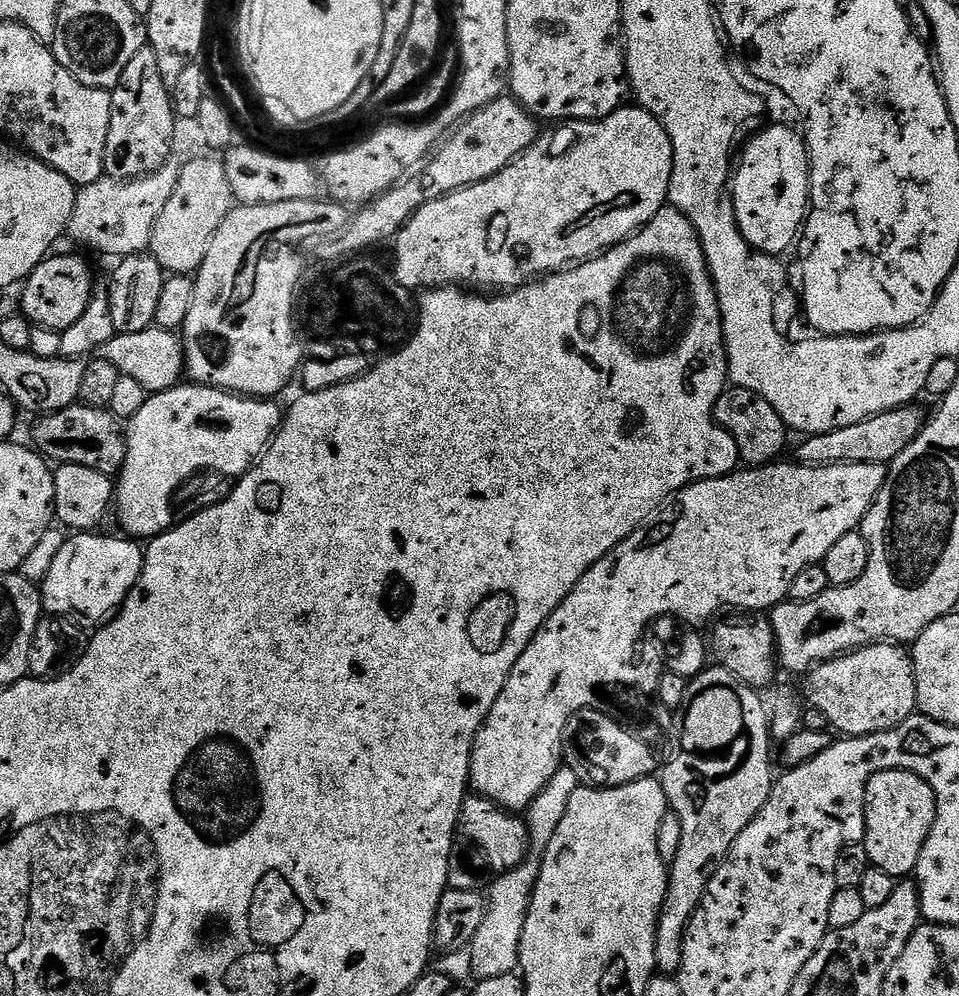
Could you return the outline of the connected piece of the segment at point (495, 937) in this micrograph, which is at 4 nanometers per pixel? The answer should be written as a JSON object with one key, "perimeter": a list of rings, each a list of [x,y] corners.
{"perimeter":[[[562,766],[554,774],[554,778],[546,782],[538,798],[534,798],[534,802],[527,808],[526,823],[532,839],[531,855],[514,870],[499,873],[487,889],[488,909],[482,918],[482,926],[478,934],[474,934],[470,945],[472,972],[476,980],[498,978],[501,974],[516,972],[519,964],[521,967],[522,945],[526,940],[528,926],[528,907],[534,886],[540,879],[541,857],[550,846],[550,838],[554,838],[562,818],[566,818],[566,806],[570,806],[570,797],[579,787],[581,783],[578,774],[574,774],[574,770],[570,770],[567,766]]]}

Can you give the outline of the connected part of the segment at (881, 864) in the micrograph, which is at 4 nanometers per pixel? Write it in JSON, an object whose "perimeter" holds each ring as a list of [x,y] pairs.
{"perimeter":[[[886,768],[873,774],[866,786],[864,799],[864,839],[866,854],[870,854],[872,867],[886,870],[886,874],[897,878],[908,878],[917,871],[916,863],[921,863],[926,845],[936,827],[936,799],[934,790],[921,776],[902,768]]]}

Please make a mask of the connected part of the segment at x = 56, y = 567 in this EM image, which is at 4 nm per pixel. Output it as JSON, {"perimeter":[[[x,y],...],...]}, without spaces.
{"perimeter":[[[93,530],[91,532],[77,532],[69,535],[64,541],[62,550],[56,557],[54,557],[54,563],[50,566],[50,571],[46,574],[46,578],[40,583],[40,603],[43,611],[50,616],[66,616],[69,618],[79,618],[81,621],[84,620],[100,620],[96,622],[104,622],[109,619],[119,609],[120,605],[124,603],[124,599],[130,594],[130,590],[134,586],[134,582],[138,582],[138,578],[142,574],[142,566],[144,565],[144,548],[141,547],[135,539],[125,538],[123,535],[120,536],[99,536],[99,531]]]}

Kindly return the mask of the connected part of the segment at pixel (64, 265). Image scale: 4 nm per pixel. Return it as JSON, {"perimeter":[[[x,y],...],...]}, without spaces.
{"perimeter":[[[49,255],[43,260],[28,279],[23,281],[20,292],[20,308],[22,315],[31,320],[38,328],[48,328],[51,332],[62,333],[82,314],[86,314],[86,306],[90,306],[94,285],[92,285],[92,268],[80,256]]]}

